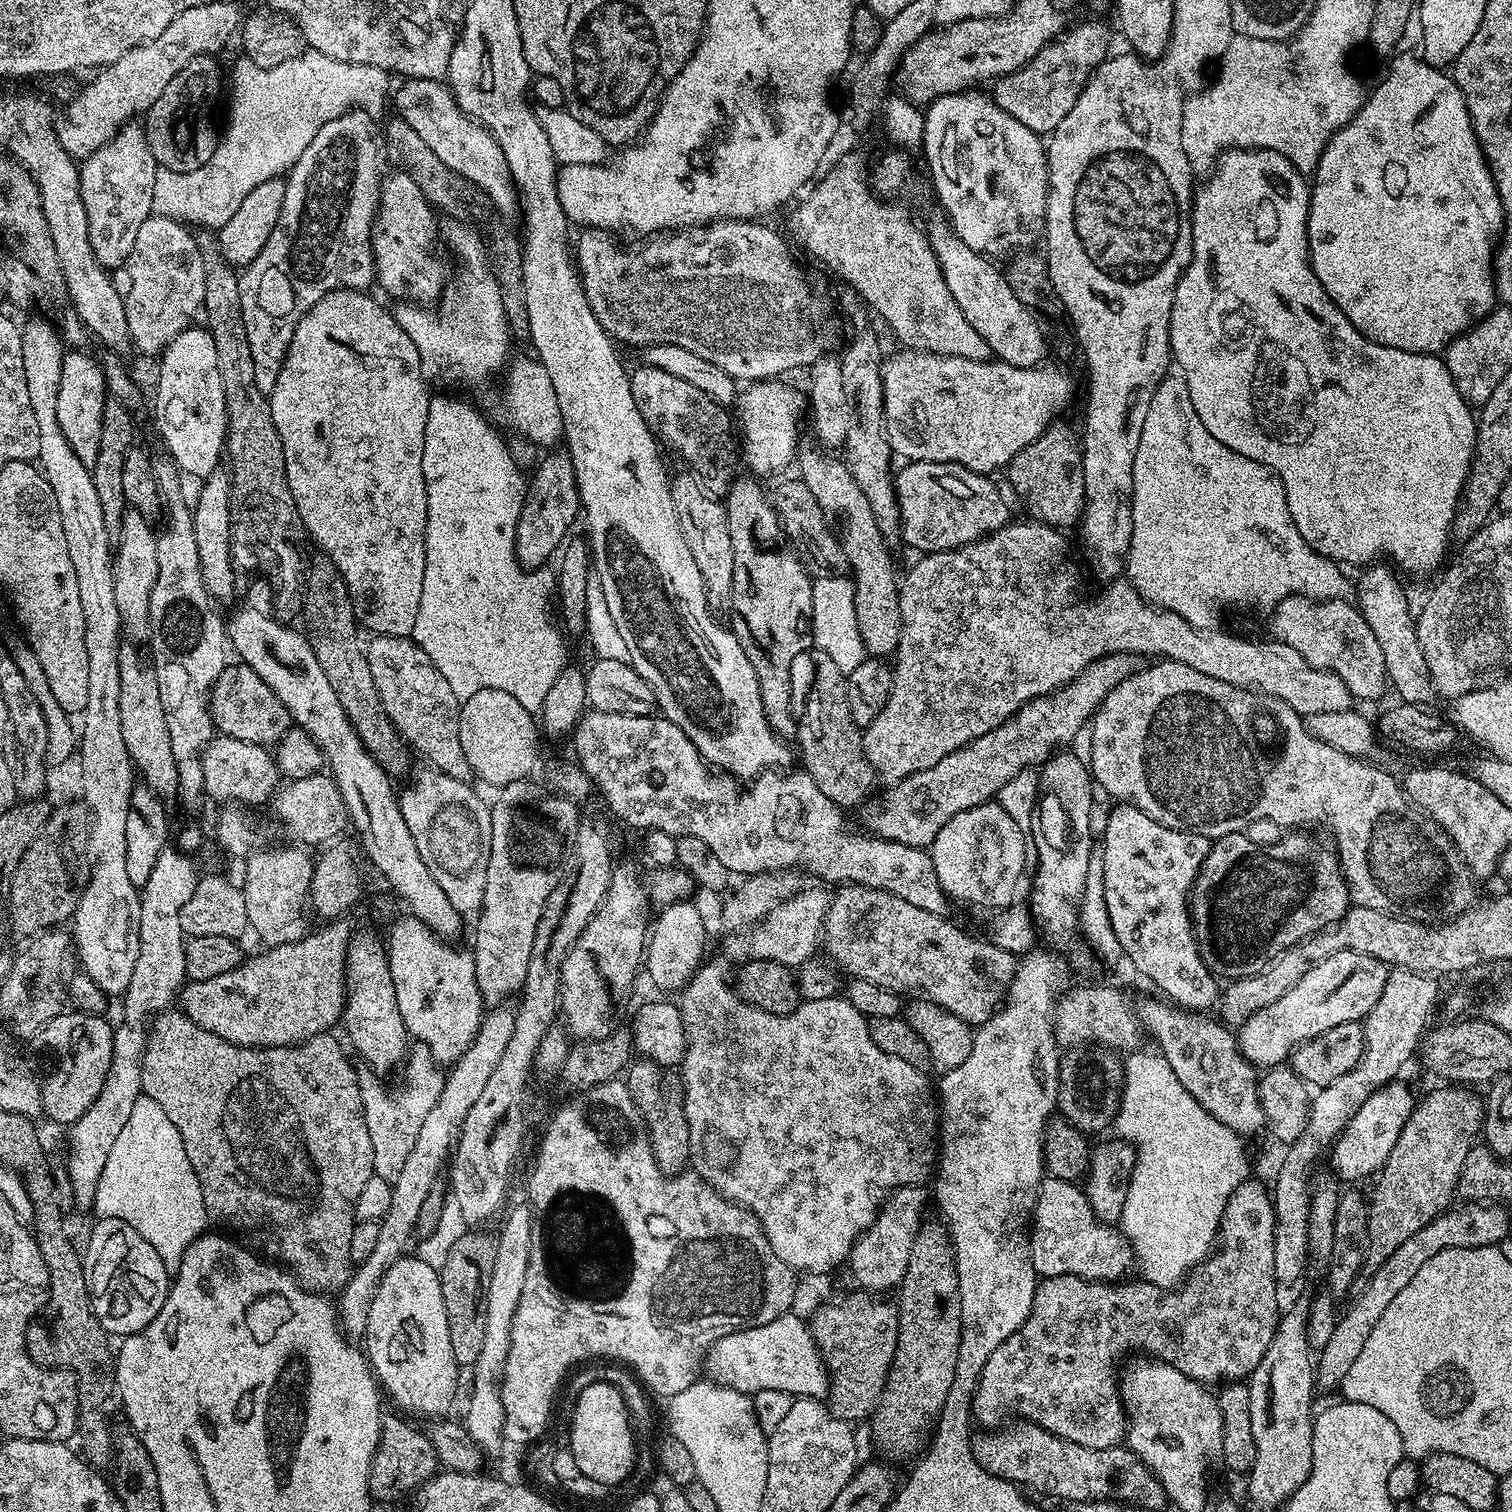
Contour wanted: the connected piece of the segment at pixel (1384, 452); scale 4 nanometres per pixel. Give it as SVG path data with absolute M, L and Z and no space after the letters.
M1230 148L1216 161L1214 171L1205 179L1209 180L1195 189L1192 198L1192 257L1180 275L1174 290L1174 306L1170 310L1172 360L1175 367L1184 371L1190 402L1194 402L1202 426L1206 426L1206 430L1210 430L1210 434L1214 434L1214 438L1234 454L1264 464L1275 472L1286 490L1290 518L1294 526L1298 526L1298 534L1302 534L1315 552L1341 566L1367 566L1387 558L1401 573L1424 576L1440 563L1445 563L1444 551L1450 545L1456 504L1460 501L1476 449L1478 420L1439 355L1394 350L1367 340L1326 294L1308 261L1310 184L1296 168L1299 167L1293 161L1269 148Z

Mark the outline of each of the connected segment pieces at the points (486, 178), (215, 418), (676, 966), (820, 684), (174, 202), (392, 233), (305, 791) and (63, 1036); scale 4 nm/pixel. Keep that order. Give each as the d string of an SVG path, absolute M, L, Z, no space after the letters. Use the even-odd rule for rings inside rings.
M408 78L401 84L404 85L400 89L397 87L394 92L395 115L404 119L430 149L434 150L439 161L479 189L486 200L496 207L497 217L508 222L512 222L515 216L517 219L522 212L520 194L516 190L506 154L502 154L502 146L498 146L492 133L464 113L447 83Z
M191 326L185 329L184 332L174 337L173 340L163 348L162 355L158 360L160 361L160 377L156 380L156 408L154 404L154 414L156 410L156 428L160 431L160 436L164 439L165 446L168 447L168 449L166 449L167 455L176 463L181 473L188 475L189 472L192 476L203 478L212 473L213 469L219 467L221 458L225 455L225 436L228 430L228 416L226 412L226 398L223 397L222 375L219 373L217 351L214 348L214 338L208 332L207 327L198 327L199 326Z
M685 900L674 902L663 907L659 916L651 925L646 942L644 968L653 984L662 990L683 989L691 980L693 973L700 966L704 950L704 922L699 910L692 904L693 901Z
M813 651L812 685L808 688L808 701L798 716L798 727L794 737L803 771L814 778L814 786L830 798L840 809L859 809L873 795L872 767L862 759L862 730L850 714L846 702L846 675L838 670L837 663L829 654ZM800 747L800 752L799 748ZM872 792L872 793L871 793Z
M307 49L270 68L260 67L245 56L239 59L232 76L230 72L231 85L235 85L230 120L214 154L195 170L157 167L153 215L196 228L219 230L255 186L291 171L326 122L354 109L368 113L372 119L383 119L386 104L392 98L388 72L376 66L341 62L321 51Z
M391 172L383 177L380 208L372 223L372 257L376 263L376 280L392 296L407 297L409 301L428 306L439 301L450 284L450 272L448 276L443 258L436 253L438 216L408 172Z
M324 772L285 783L273 796L270 804L271 807L274 806L274 812L281 824L292 832L293 838L296 839L293 841L304 846L329 843L339 837L349 823L348 812L336 781Z
M64 1010L59 1016L50 1021L46 1021L43 1028L38 1033L39 1039L44 1039L44 1044L56 1055L56 1065L52 1068L52 1073L40 1085L40 1094L44 1103L43 1115L49 1116L56 1124L70 1126L94 1106L94 1098L98 1096L102 1088L102 1082L106 1080L106 1074L110 1068L110 1058L112 1057L112 1033L113 1025L107 1024L100 1014L91 1012L81 1012L79 1010Z

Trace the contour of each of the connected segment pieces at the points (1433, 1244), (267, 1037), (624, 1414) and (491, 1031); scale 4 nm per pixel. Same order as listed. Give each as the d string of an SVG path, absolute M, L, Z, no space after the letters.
M1464 1202L1459 1206L1461 1208L1457 1208L1457 1206L1448 1208L1447 1211L1434 1218L1429 1225L1422 1227L1422 1230L1411 1235L1406 1242L1403 1242L1402 1246L1394 1251L1394 1254L1386 1258L1367 1277L1368 1285L1353 1298L1352 1305L1345 1312L1341 1311L1339 1313L1334 1332L1330 1335L1330 1342L1318 1352L1316 1388L1319 1391L1328 1392L1331 1388L1339 1389L1343 1385L1346 1370L1350 1370L1350 1366L1354 1366L1354 1362L1358 1359L1358 1354L1362 1354L1362 1346L1366 1346L1366 1338L1370 1338L1370 1330L1374 1330L1374 1326L1378 1326L1378 1318L1382 1318L1382 1314L1386 1314L1386 1306L1390 1306L1390 1302L1394 1302L1394 1298L1398 1298L1398 1293L1404 1287L1410 1286L1410 1282L1414 1279L1414 1274L1418 1274L1418 1270L1422 1270L1422 1266L1426 1266L1426 1262L1430 1262L1430 1258L1434 1258L1434 1254L1442 1254L1442 1250L1454 1250L1455 1248L1481 1248L1487 1244L1496 1246L1510 1235L1508 1212L1504 1209L1507 1207L1496 1202Z
M347 919L330 920L323 925L321 932L305 935L303 938L293 939L291 942L280 942L275 946L265 947L264 952L260 952L257 956L241 959L240 965L234 970L230 970L226 974L218 974L218 978L206 978L205 980L193 980L185 983L180 989L178 997L179 1007L188 1015L190 1022L194 1022L198 1026L202 1026L202 1030L210 1030L214 1034L218 1034L218 1038L228 1040L232 1044L238 1044L242 1048L277 1048L278 1046L286 1046L287 1044L301 1044L304 1040L309 1040L315 1036L327 1033L332 1027L341 1023L344 1014L344 959L348 953L348 941L352 938L354 931L353 925L347 924Z
M593 1380L586 1384L576 1396L576 1409L572 1412L572 1429L568 1432L566 1446L573 1452L582 1475L592 1478L594 1482L615 1486L633 1475L637 1437L619 1390L604 1381Z
M508 1006L489 1007L480 1021L480 1029L471 1046L447 1069L442 1094L438 1102L434 1102L434 1110L426 1114L422 1130L418 1130L418 1138L414 1138L414 1146L406 1162L400 1164L400 1173L394 1177L390 1210L386 1210L386 1214L380 1220L378 1243L374 1245L374 1251L370 1258L366 1258L366 1262L353 1267L346 1286L338 1293L335 1306L345 1336L356 1338L355 1336L363 1337L367 1333L370 1302L374 1302L374 1294L378 1294L378 1286L386 1270L390 1270L390 1266L394 1266L394 1262L398 1262L401 1256L409 1251L408 1239L411 1238L412 1230L420 1218L420 1207L427 1202L436 1175L443 1168L445 1171L449 1163L450 1153L470 1106L474 1106L474 1101L482 1094L490 1074L494 1074L494 1066L498 1066L506 1050L506 1042L510 1042L510 1034L514 1034L515 1017L515 1011L511 1007L509 1009Z

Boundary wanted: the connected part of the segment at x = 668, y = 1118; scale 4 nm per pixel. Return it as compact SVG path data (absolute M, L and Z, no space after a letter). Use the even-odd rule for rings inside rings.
M640 1058L627 1069L626 1083L648 1130L656 1165L670 1176L679 1176L690 1164L690 1136L684 1113L684 1082L673 1069Z

